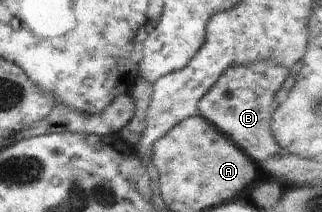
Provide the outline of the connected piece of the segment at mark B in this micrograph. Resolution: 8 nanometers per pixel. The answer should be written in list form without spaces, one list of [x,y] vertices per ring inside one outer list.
[[[256,61],[248,65],[230,65],[216,84],[199,100],[198,114],[240,147],[256,164],[274,155],[283,155],[272,136],[270,125],[278,92],[290,75],[290,69],[274,61]]]

